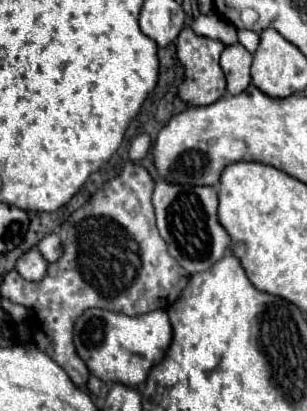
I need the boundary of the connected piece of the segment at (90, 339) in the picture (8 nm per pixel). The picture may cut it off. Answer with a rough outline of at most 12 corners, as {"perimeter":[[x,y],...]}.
{"perimeter":[[87,309],[73,333],[101,381],[145,383],[173,327],[137,317]]}

